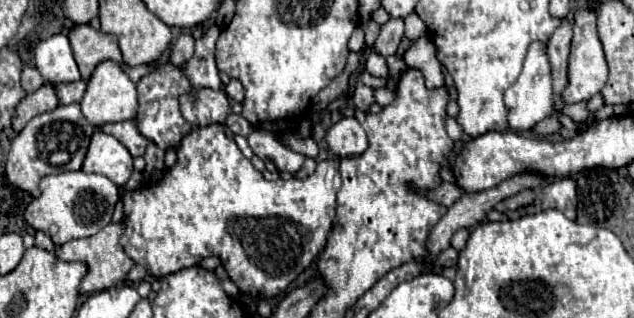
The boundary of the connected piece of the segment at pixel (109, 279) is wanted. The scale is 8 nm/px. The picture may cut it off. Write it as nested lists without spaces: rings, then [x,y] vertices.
[[[123,221],[119,223],[109,223],[107,227],[103,227],[99,233],[95,233],[93,237],[87,239],[73,239],[61,247],[57,247],[57,257],[63,261],[83,261],[87,265],[87,275],[81,281],[79,293],[89,295],[89,293],[97,293],[103,289],[111,289],[119,283],[125,281],[127,273],[131,271],[131,267],[135,265],[133,259],[129,259],[129,255],[125,255],[123,247],[119,245],[119,237],[123,235],[125,225]]]

